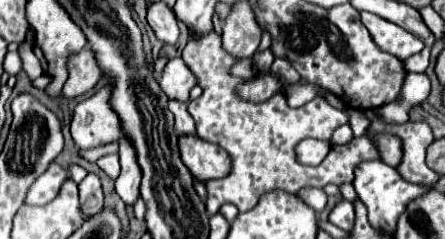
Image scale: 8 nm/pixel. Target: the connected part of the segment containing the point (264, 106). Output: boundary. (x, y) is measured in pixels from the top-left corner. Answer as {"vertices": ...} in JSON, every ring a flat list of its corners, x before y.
{"vertices":[[209,30,207,34,189,32,189,42,183,50,183,60,197,74,199,86,203,88,203,96,199,100,189,102,189,114,195,118,197,134,203,140,211,140,221,148,229,148,233,158,231,172,225,178,209,180,207,188,207,212,213,216,227,202,235,204,239,212,251,210,259,196,281,188,287,192,299,192,301,188,325,188,327,184,343,186,353,184,355,168,367,160,379,160,379,150,373,144,371,136,365,134,361,138,351,140,347,146,331,144,329,156,317,166,303,166,295,160,295,144,303,138,321,138,331,142,331,134,337,126,348,122,343,110,331,106,325,98,315,98,301,108,291,108,283,92,273,94,273,98,265,102,249,102,239,94,239,86,249,82,251,78,239,78,231,74,233,64,241,62,241,58,229,54,221,46,221,34]]}

